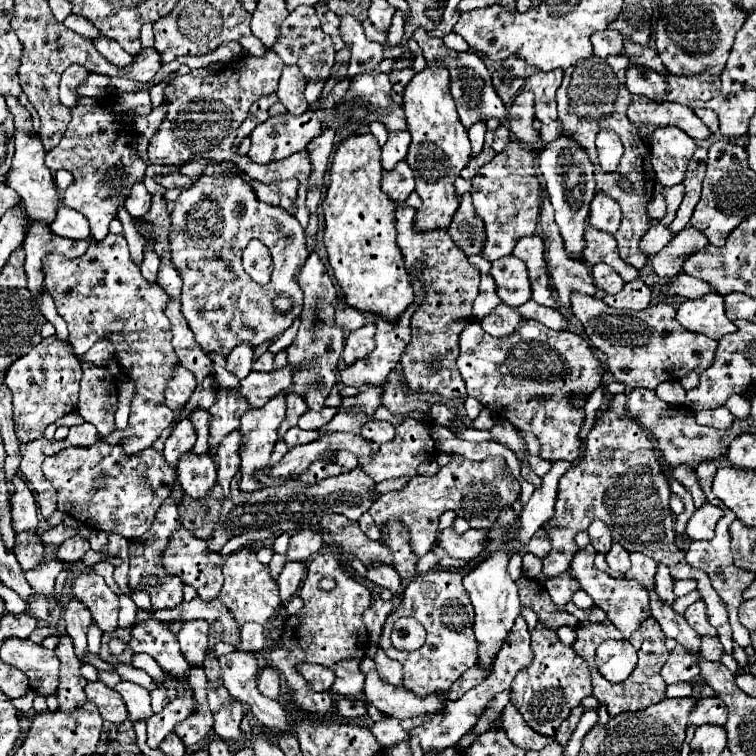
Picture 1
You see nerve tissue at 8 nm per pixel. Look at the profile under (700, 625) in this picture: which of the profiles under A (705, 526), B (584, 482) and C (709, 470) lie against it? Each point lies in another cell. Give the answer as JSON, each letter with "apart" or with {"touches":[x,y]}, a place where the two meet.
{"A":"apart","B":{"touches":[707,617]},"C":"apart"}

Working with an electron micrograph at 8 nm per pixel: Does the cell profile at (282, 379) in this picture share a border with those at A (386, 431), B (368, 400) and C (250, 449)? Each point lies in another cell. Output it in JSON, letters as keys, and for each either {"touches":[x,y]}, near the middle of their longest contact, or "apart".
{"A":"apart","B":"apart","C":{"touches":[267,401]}}

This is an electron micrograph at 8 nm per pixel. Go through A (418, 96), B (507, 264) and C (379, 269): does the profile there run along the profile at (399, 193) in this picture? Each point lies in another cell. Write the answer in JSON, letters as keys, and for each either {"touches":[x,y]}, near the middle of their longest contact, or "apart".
{"A":{"touches":[412,172]},"B":"apart","C":{"touches":[383,190]}}

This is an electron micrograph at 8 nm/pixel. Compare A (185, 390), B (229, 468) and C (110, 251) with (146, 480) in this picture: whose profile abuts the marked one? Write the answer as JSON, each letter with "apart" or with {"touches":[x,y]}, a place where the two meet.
{"A":"apart","B":"apart","C":{"touches":[135,454]}}

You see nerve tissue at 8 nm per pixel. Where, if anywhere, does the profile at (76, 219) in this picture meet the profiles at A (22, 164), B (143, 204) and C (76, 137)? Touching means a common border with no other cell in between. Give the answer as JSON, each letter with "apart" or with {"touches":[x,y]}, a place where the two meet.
{"A":{"touches":[55,214]},"B":"apart","C":{"touches":[82,214]}}

